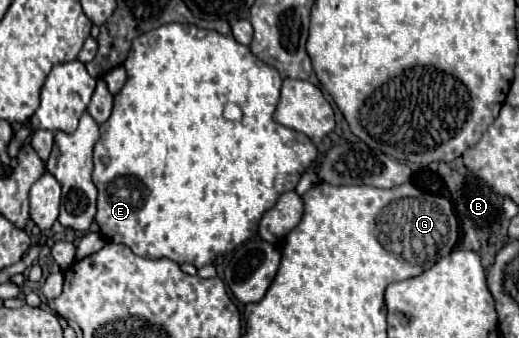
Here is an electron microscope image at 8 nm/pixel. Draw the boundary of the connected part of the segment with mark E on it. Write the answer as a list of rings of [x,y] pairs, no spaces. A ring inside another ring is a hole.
[[[169,23],[159,29],[153,29],[149,33],[143,33],[137,37],[131,45],[129,57],[123,63],[127,69],[127,83],[123,89],[115,95],[115,105],[111,117],[101,125],[101,137],[95,143],[93,150],[93,183],[99,189],[97,197],[97,215],[95,221],[107,241],[113,243],[123,243],[127,245],[135,255],[147,257],[147,259],[171,259],[175,263],[191,263],[197,269],[203,265],[213,263],[219,255],[231,253],[237,245],[243,241],[251,239],[257,233],[257,223],[261,221],[263,213],[277,203],[279,195],[291,191],[297,187],[301,175],[305,169],[317,159],[317,149],[311,143],[311,139],[299,131],[293,131],[285,125],[279,125],[273,121],[273,113],[279,101],[279,91],[281,91],[281,77],[279,73],[257,59],[249,47],[237,43],[233,35],[221,35],[217,31],[209,29],[197,29],[195,25],[181,25],[181,23]],[[227,101],[233,101],[241,107],[243,111],[243,121],[241,123],[231,123],[223,119],[221,111]]]

